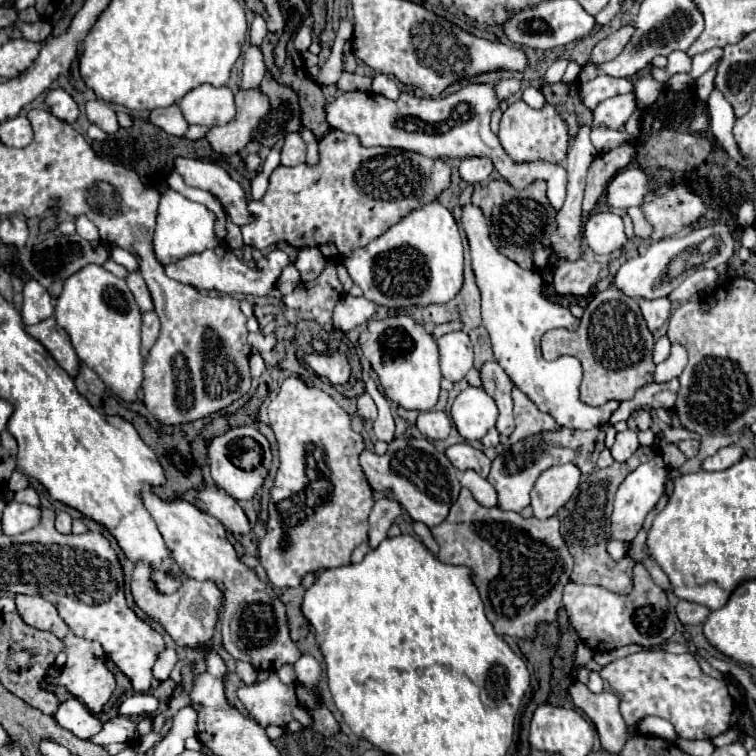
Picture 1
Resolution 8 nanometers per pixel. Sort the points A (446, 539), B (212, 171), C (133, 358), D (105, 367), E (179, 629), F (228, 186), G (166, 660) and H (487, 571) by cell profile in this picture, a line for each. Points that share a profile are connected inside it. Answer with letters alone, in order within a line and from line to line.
A H
B F
C D
E
G

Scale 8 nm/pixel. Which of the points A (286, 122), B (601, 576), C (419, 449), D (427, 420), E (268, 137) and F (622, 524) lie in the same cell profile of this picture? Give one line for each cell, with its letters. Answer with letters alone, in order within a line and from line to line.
A E
B
C
D
F

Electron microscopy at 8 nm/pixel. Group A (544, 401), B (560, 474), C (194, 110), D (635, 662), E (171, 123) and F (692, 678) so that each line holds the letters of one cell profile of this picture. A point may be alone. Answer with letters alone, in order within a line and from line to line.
A
B
C
D F
E

